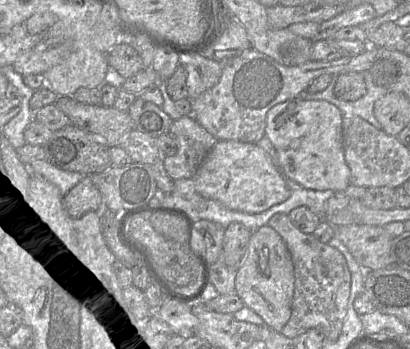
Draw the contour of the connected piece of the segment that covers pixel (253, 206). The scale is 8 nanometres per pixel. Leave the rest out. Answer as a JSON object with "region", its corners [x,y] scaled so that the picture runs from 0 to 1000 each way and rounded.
{"region":[[[534,401],[468,513],[478,547],[495,564],[527,573],[563,602],[605,613],[637,610],[695,579],[710,559],[659,444],[627,410]]]}

